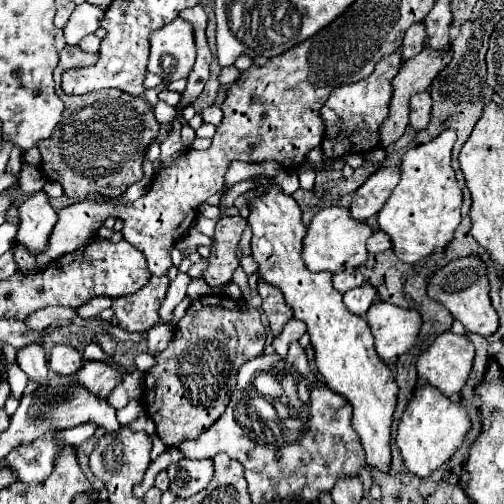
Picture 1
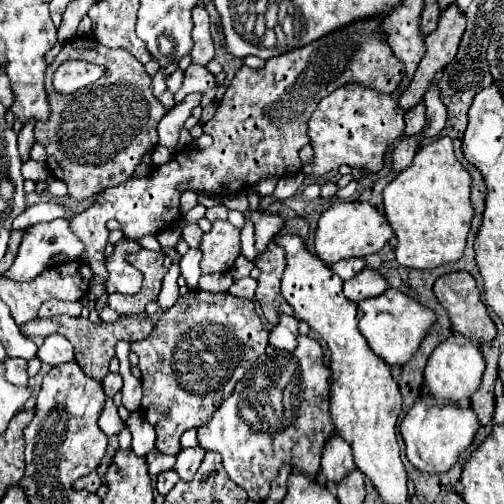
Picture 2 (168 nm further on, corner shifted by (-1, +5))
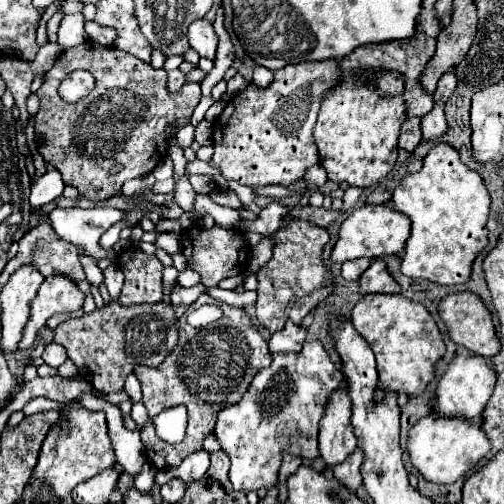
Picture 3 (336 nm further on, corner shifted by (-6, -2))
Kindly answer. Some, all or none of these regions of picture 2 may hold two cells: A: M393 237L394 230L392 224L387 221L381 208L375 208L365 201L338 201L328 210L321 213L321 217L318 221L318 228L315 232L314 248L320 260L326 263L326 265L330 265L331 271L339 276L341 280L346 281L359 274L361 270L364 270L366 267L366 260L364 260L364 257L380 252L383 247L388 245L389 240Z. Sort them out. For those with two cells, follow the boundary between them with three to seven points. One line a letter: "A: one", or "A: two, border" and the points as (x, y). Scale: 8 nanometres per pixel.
A: two, border (363, 257), (353, 256), (344, 258), (330, 265)

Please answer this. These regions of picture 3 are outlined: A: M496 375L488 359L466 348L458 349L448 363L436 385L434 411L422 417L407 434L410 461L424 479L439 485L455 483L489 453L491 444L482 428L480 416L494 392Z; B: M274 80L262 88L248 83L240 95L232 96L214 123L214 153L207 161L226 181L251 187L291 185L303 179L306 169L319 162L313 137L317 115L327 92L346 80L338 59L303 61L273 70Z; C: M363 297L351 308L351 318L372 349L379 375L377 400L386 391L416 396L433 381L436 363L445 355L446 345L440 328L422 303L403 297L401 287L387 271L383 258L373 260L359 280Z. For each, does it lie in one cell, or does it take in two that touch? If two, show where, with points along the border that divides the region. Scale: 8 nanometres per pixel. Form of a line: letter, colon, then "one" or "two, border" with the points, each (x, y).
A: two, border (433, 411), (441, 416), (479, 419)
B: one
C: two, border (399, 293), (373, 292), (363, 295)

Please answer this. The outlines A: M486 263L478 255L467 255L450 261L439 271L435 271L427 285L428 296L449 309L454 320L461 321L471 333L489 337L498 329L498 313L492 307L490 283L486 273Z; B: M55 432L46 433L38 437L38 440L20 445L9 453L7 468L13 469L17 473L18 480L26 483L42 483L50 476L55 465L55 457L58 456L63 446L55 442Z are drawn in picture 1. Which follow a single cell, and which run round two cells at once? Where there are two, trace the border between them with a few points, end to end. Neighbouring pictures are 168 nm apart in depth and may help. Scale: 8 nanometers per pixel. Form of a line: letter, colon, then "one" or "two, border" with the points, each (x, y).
A: one
B: one

